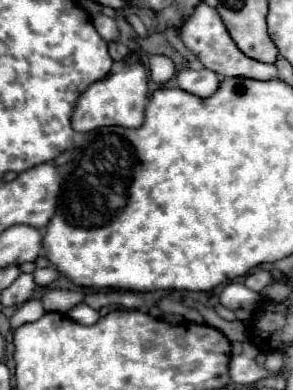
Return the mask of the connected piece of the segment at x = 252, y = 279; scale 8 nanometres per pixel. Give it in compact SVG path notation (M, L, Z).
M261 269L261 271L257 271L257 273L249 273L249 275L247 275L247 279L245 279L245 285L247 285L247 287L251 287L253 291L261 291L263 287L267 287L267 285L269 285L269 283L273 283L273 281L275 281L273 273L271 273L271 271Z

